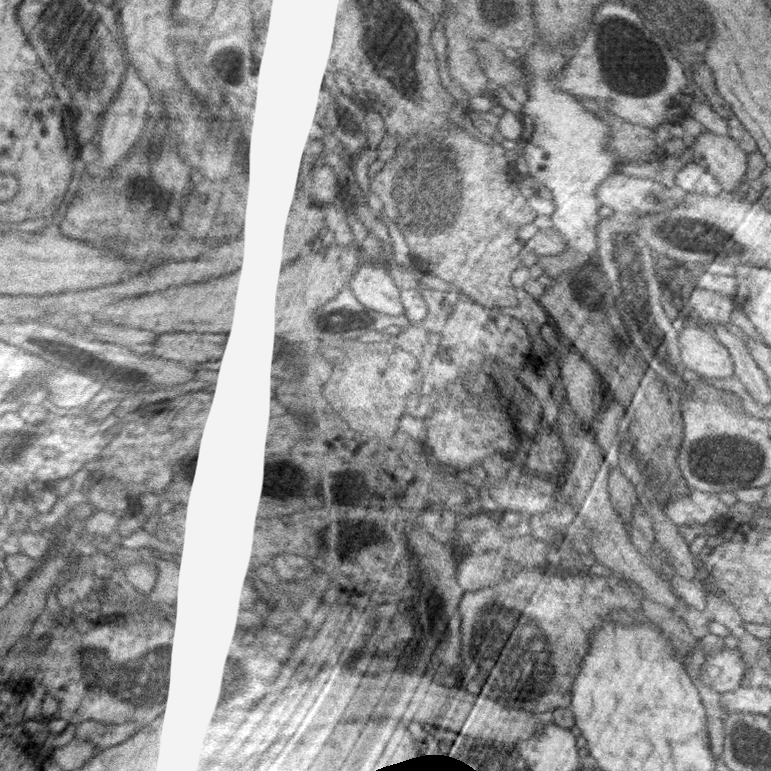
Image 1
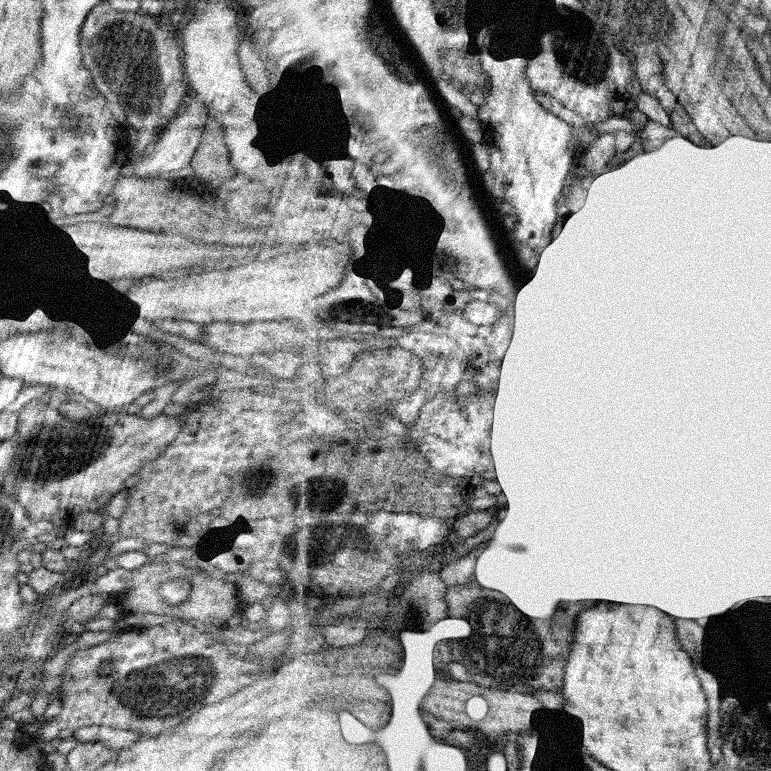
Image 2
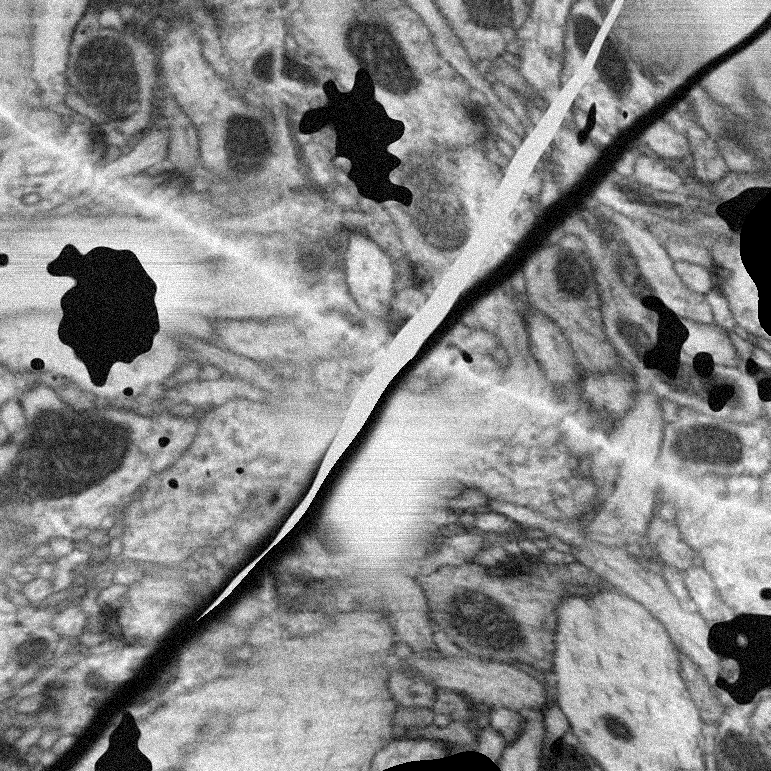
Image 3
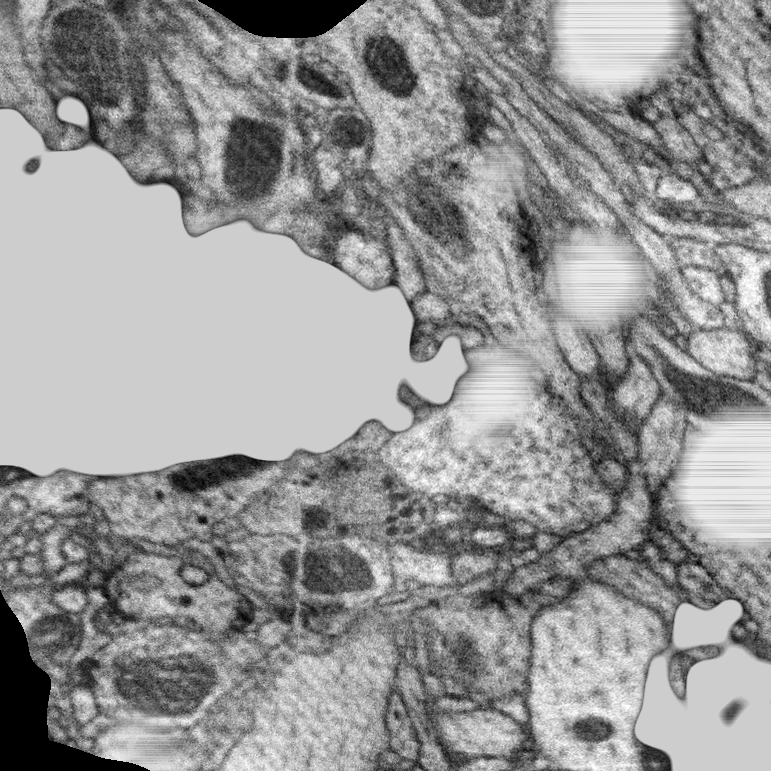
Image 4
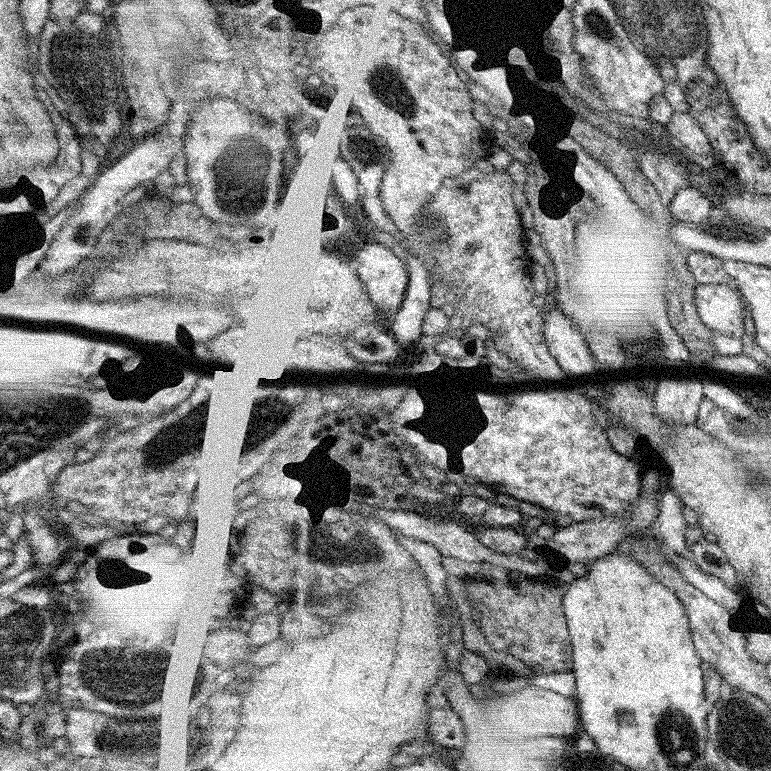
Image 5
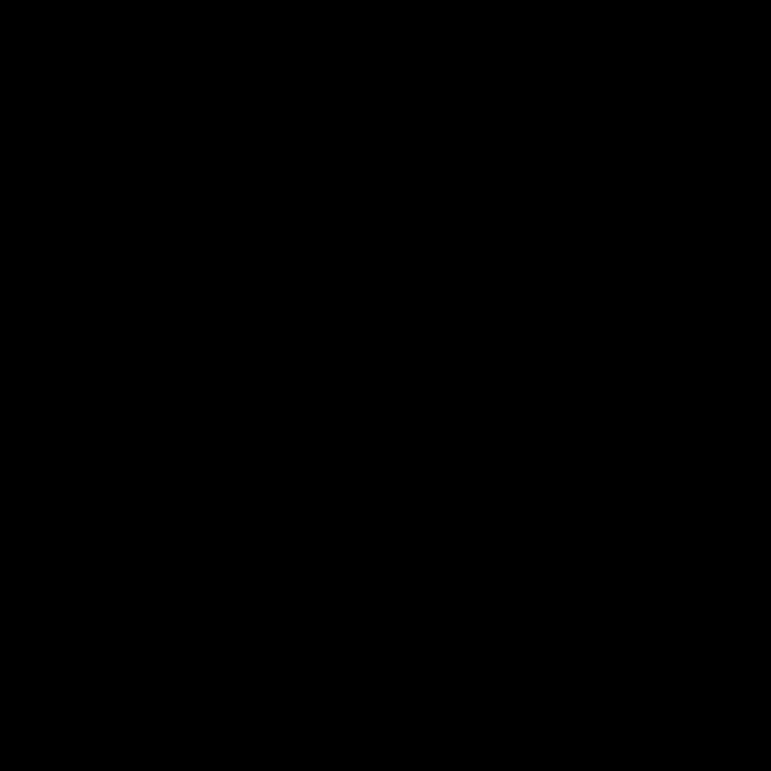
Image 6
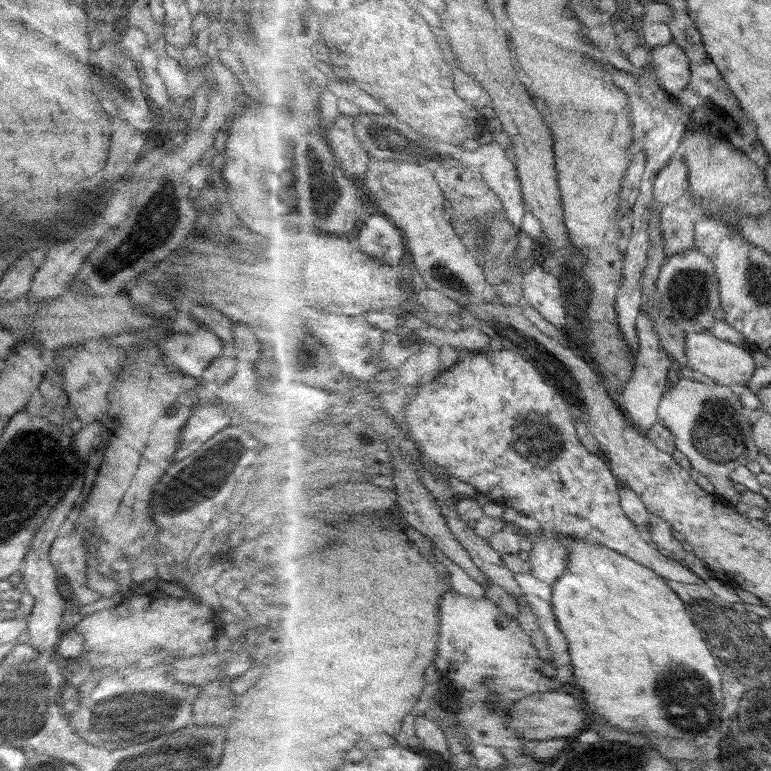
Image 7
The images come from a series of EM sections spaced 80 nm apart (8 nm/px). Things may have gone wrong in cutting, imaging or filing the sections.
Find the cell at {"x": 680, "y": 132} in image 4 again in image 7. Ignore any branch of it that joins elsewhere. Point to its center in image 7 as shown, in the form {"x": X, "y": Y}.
{"x": 670, "y": 65}

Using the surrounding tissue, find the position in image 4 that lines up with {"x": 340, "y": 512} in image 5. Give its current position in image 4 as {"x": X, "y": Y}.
{"x": 335, "y": 547}

